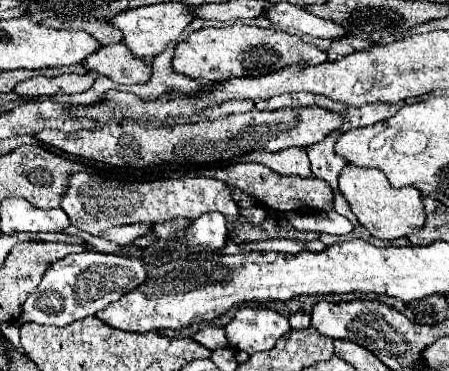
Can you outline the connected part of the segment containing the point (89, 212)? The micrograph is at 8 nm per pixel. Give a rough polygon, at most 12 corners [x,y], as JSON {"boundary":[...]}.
{"boundary":[[80,171],[60,207],[74,227],[238,217],[210,177],[122,183]]}

